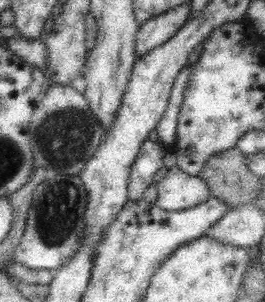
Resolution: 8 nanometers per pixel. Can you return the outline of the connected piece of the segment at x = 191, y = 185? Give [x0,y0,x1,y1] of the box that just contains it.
[155,166,211,210]

